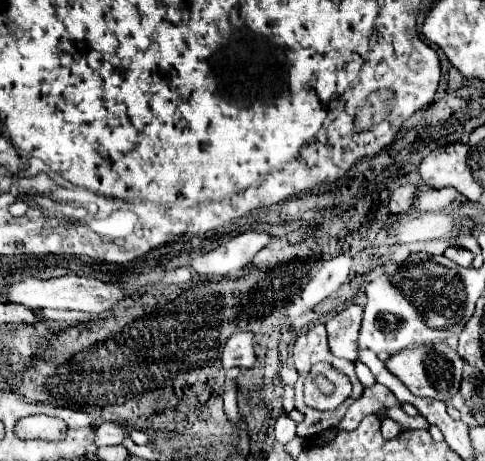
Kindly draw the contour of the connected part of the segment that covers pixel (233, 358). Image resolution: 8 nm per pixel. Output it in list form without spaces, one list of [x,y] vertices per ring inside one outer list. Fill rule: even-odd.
[[[241,331],[227,339],[225,349],[221,353],[221,361],[225,369],[239,367],[249,369],[255,365],[255,351],[253,351],[253,333]]]

